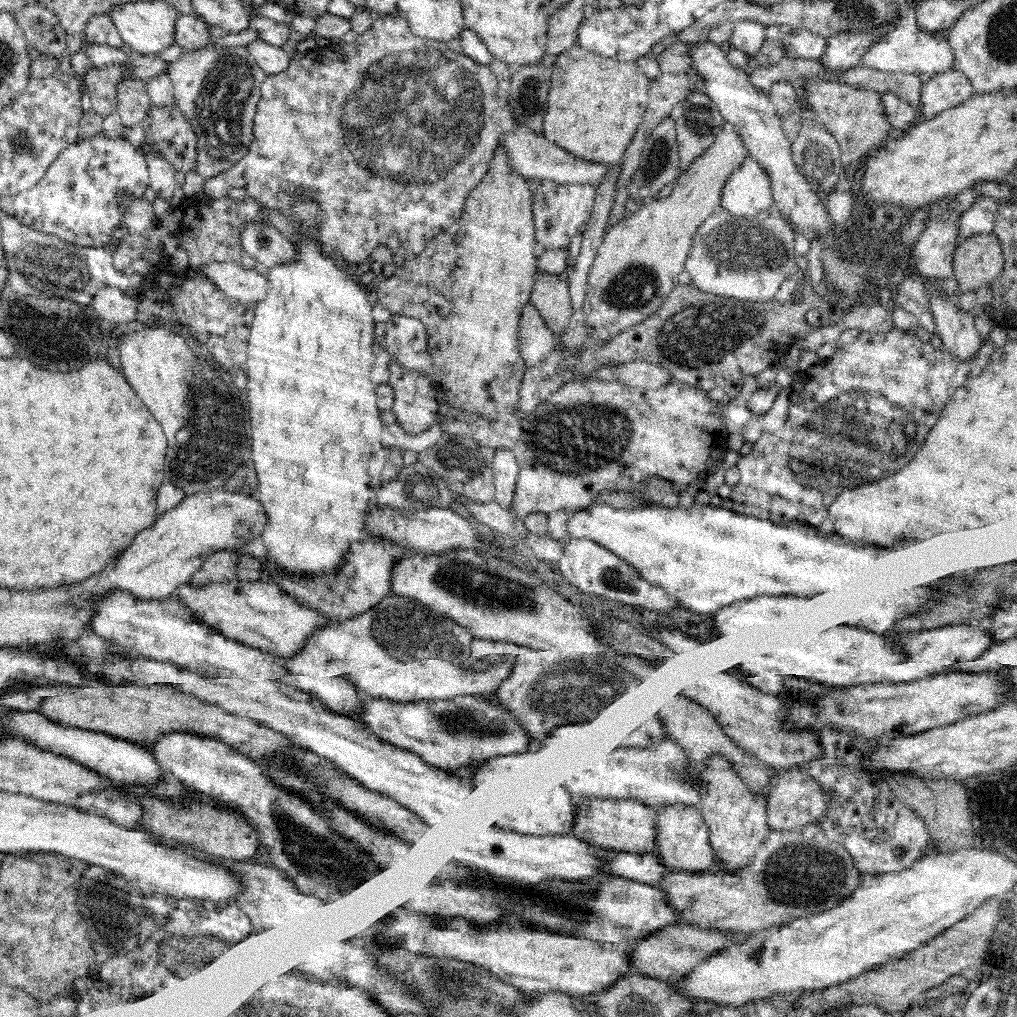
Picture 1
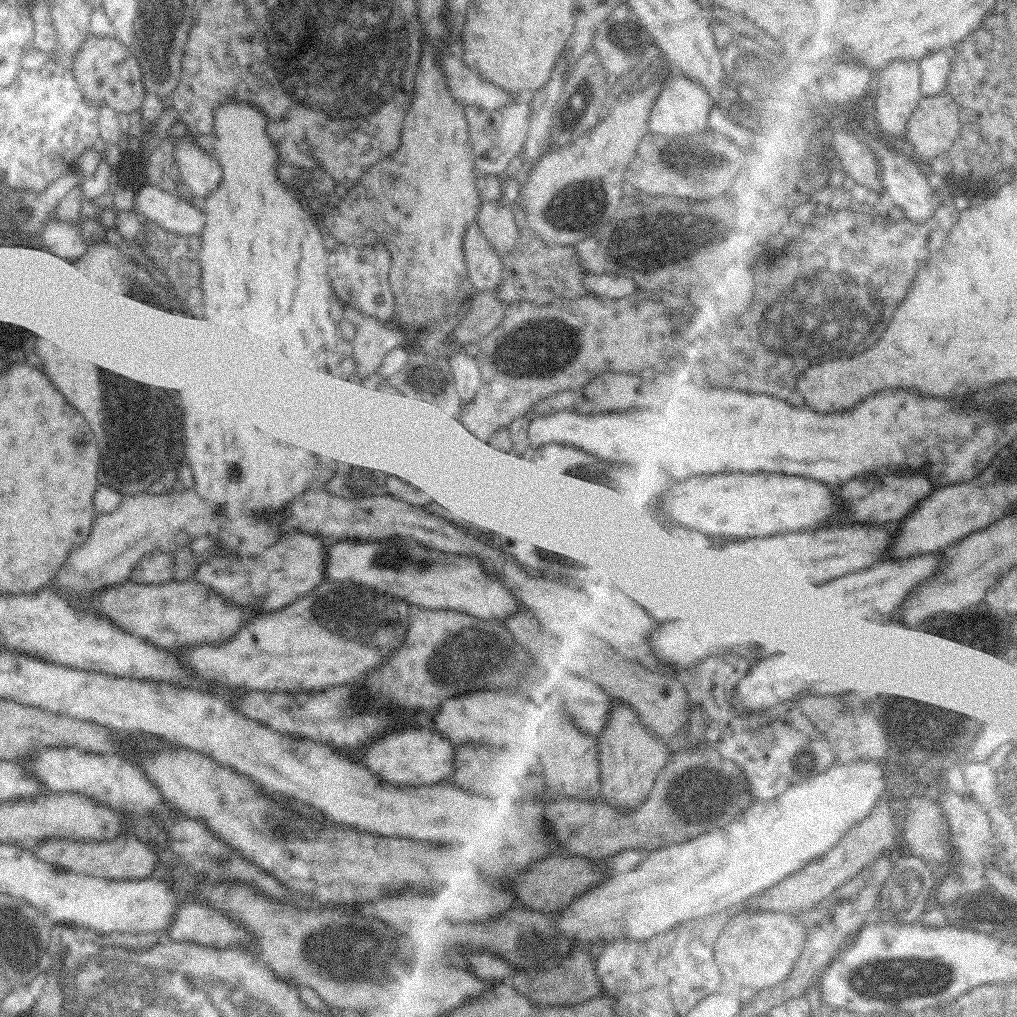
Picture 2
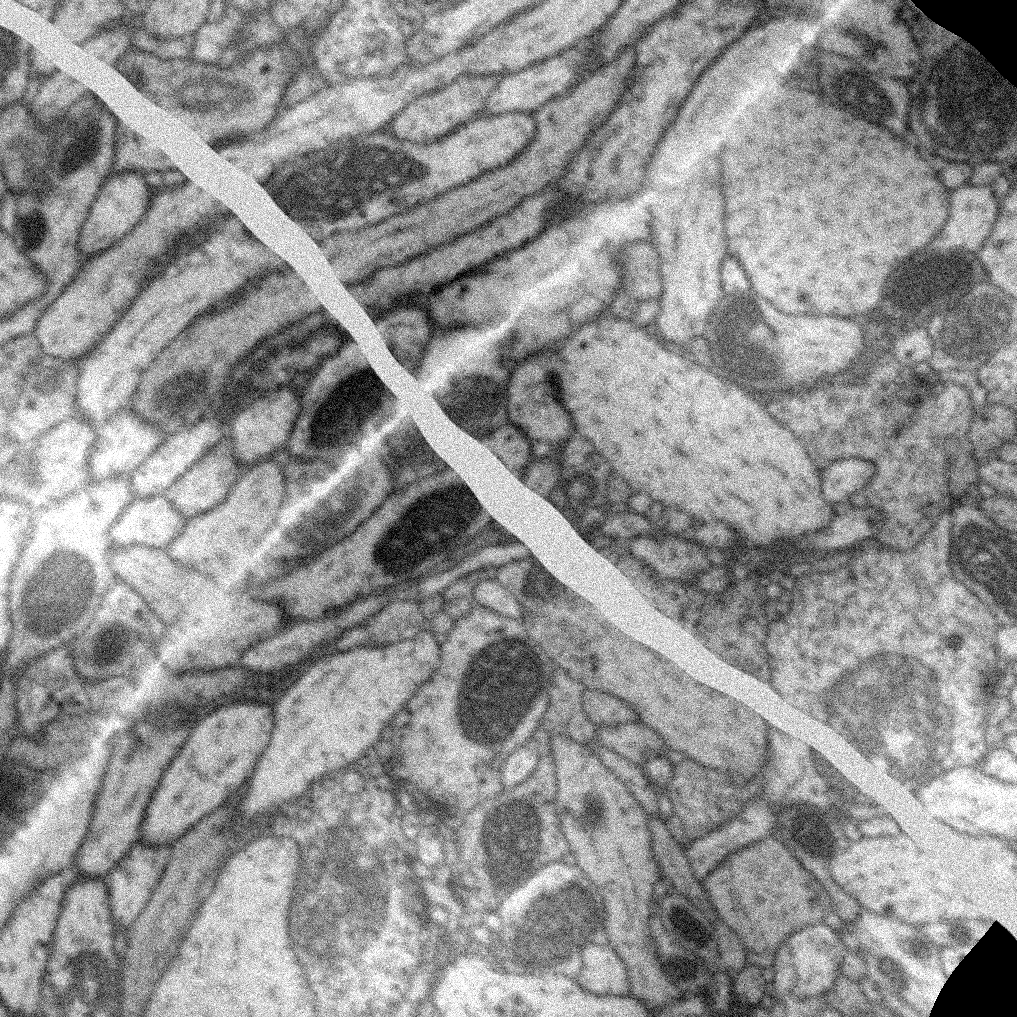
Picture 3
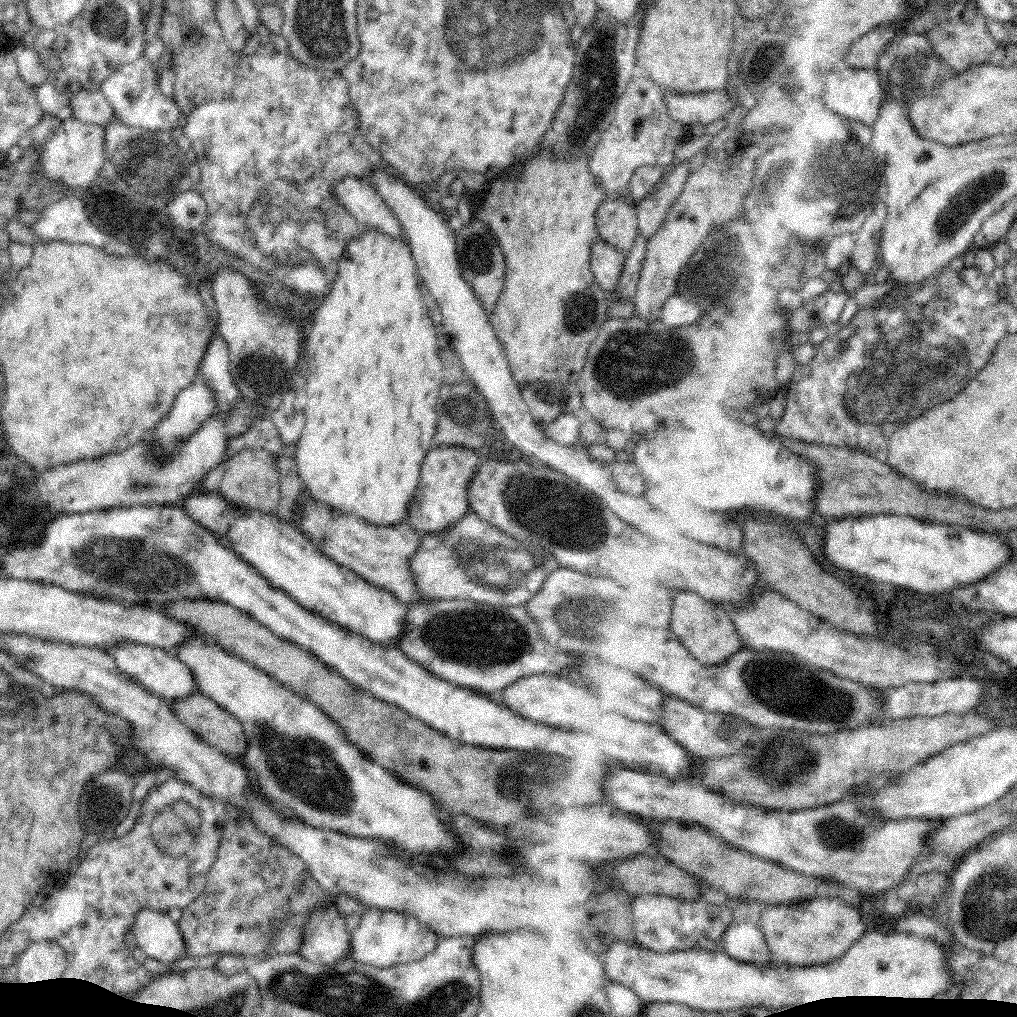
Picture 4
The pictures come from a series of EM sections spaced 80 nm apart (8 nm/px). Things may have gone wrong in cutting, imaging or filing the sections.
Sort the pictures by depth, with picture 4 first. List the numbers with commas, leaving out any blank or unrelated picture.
4, 3, 1, 2

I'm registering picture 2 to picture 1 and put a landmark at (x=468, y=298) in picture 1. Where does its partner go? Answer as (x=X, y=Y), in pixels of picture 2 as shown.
(x=413, y=228)

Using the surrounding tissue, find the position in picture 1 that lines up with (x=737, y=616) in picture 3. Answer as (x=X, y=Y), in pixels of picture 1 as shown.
(x=417, y=292)

